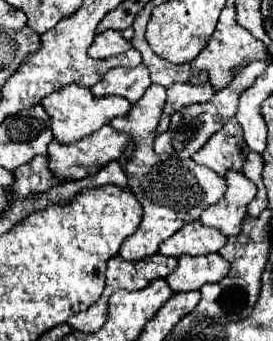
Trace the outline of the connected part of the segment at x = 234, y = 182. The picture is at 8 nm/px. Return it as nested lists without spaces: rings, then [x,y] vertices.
[[[227,170],[225,180],[227,180],[227,194],[221,198],[221,202],[209,206],[205,214],[201,214],[199,222],[203,226],[217,228],[225,236],[235,236],[239,234],[241,222],[247,214],[245,212],[247,204],[257,194],[257,188],[243,172],[237,170]]]

